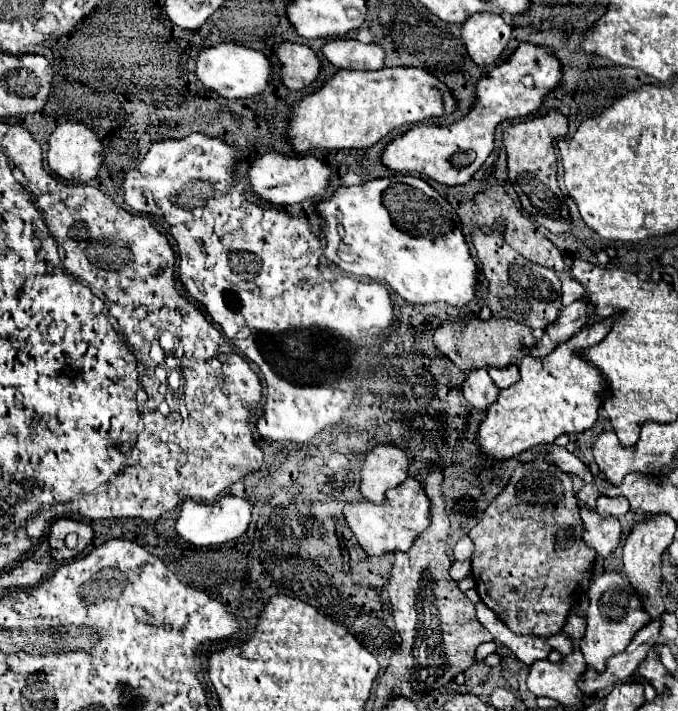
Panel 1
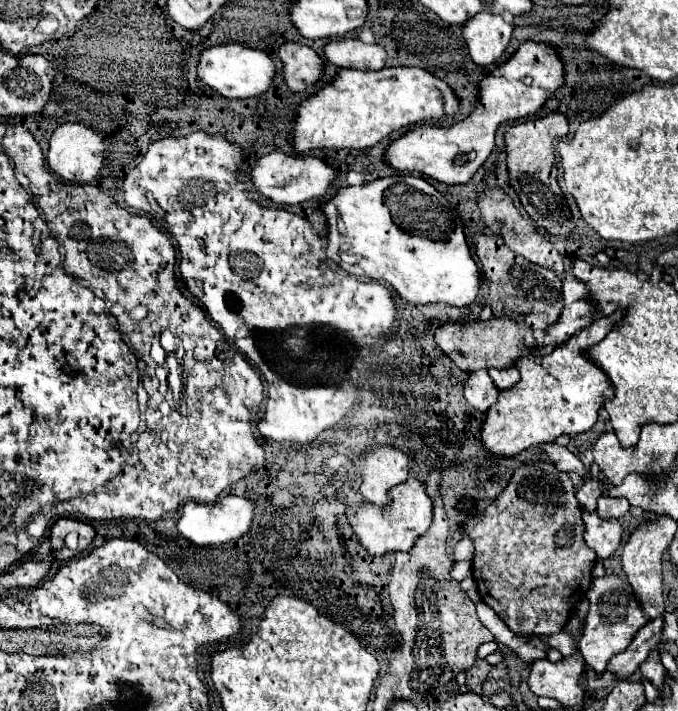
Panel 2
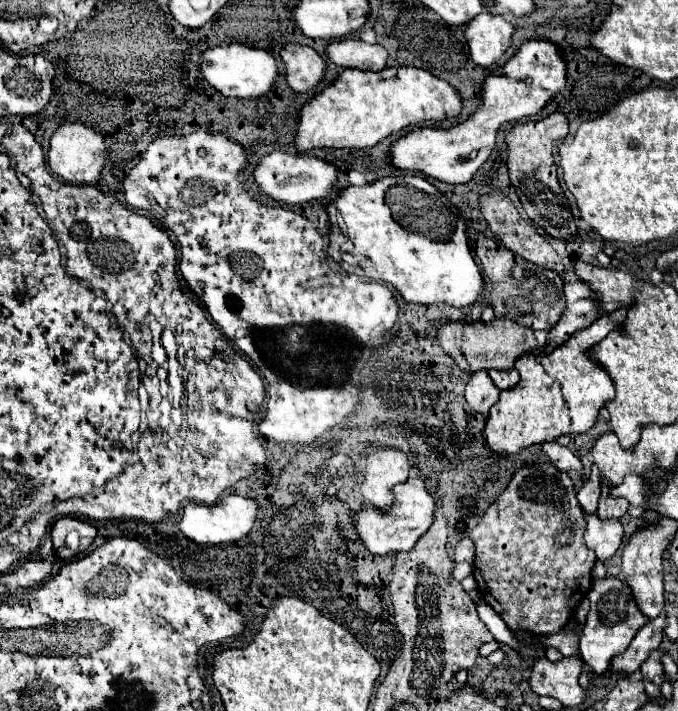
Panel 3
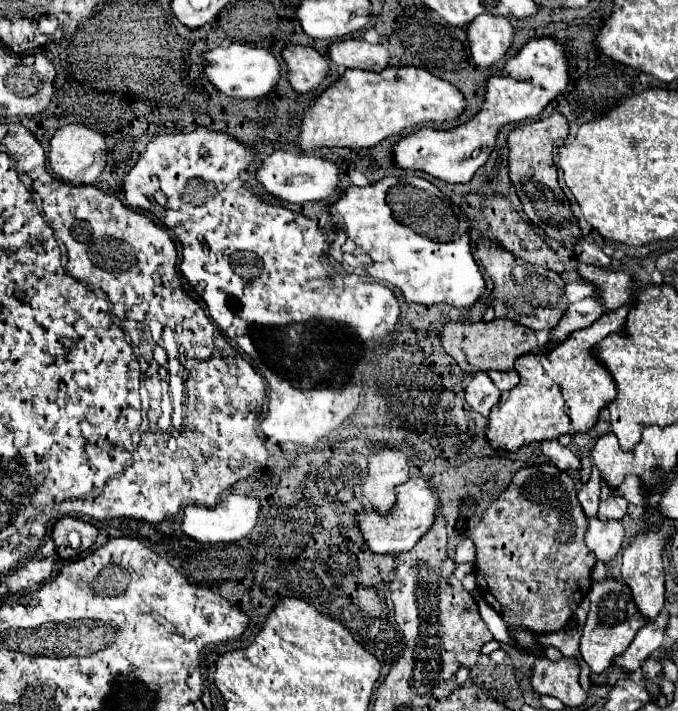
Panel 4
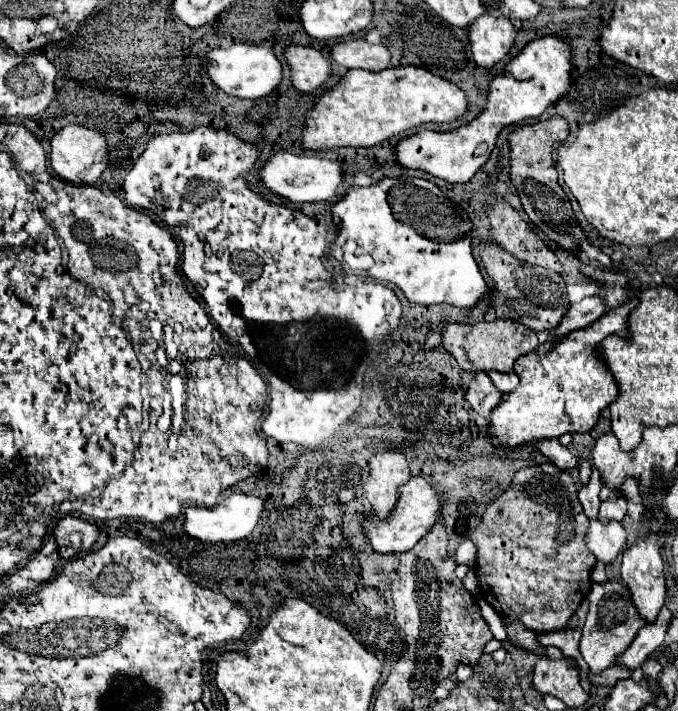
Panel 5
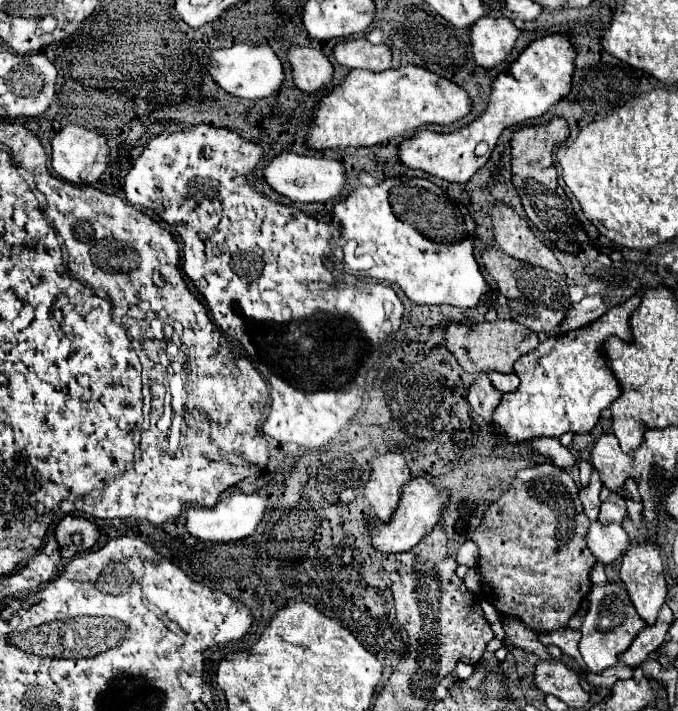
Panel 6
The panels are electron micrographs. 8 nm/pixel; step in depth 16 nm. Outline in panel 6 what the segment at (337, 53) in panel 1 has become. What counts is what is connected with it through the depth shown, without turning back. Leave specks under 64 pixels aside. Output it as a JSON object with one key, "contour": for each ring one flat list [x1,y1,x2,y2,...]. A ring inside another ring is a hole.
{"contour":[[366,38,338,42,332,50,336,62,346,68,364,68,372,72,382,72,390,68,392,54,384,44,370,44]]}

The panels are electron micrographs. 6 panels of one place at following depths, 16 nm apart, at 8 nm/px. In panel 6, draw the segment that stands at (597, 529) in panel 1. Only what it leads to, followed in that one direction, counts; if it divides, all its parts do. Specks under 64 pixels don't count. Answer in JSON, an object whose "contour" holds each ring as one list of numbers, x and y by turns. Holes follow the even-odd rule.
{"contour":[[592,520,586,534,586,544,596,556,596,560,606,566,610,566,618,556,622,556,630,546,628,536,620,524,604,526,598,520]]}

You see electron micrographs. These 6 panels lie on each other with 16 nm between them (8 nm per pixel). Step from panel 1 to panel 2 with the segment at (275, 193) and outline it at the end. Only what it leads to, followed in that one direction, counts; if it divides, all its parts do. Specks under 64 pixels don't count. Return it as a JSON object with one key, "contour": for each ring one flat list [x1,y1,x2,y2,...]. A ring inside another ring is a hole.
{"contour":[[270,152,256,160,254,168,250,170,252,184,256,192,276,204,300,204,304,200,324,198,330,184,334,182,334,168,314,156,300,156,300,154,284,154,284,152]]}

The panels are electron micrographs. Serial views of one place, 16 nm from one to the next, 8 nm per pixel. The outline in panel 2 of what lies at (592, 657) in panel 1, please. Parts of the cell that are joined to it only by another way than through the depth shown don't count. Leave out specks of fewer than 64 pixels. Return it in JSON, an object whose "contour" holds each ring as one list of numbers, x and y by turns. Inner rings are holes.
{"contour":[[604,574,600,578,594,578,590,584,590,590,588,590,590,610,586,614,586,628,584,628,584,636,578,642,578,648,586,664,596,672,604,672,608,660,614,654,624,652,632,642,634,634,650,620,650,616,644,616,636,596,628,594,628,590,630,590,630,584,620,574]]}

